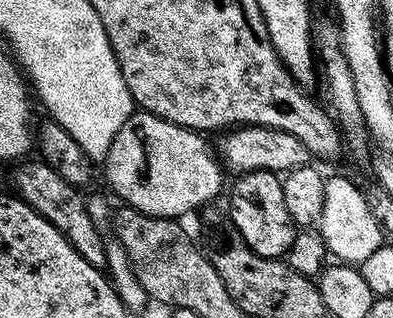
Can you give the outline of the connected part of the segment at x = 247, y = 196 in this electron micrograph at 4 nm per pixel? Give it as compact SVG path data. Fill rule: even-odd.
M257 170L244 172L236 180L239 181L231 188L230 224L257 254L276 258L286 257L297 226L293 218L289 218L289 210L285 206L285 193L281 191L282 179L274 172Z

